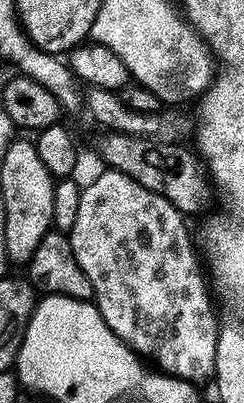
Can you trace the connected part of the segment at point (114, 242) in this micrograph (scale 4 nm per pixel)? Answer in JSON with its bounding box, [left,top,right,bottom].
[67,170,219,386]

